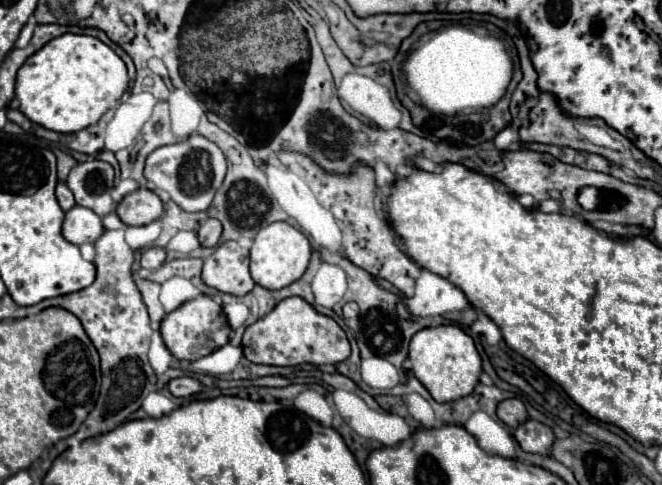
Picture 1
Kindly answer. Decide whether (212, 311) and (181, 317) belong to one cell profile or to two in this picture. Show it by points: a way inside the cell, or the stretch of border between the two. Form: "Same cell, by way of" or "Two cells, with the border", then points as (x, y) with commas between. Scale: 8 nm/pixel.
Same cell, by way of (187, 311)

